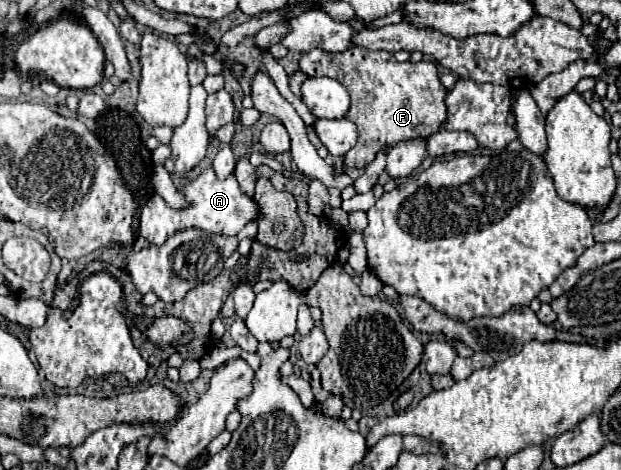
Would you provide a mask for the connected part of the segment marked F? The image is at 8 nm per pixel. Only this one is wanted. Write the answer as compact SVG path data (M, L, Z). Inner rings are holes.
M350 47L342 53L312 49L302 55L300 71L308 77L332 77L350 93L352 103L348 119L358 129L358 141L348 153L344 153L344 167L364 169L382 149L390 149L408 139L428 139L446 123L448 115L444 97L448 89L440 83L434 63L398 63L388 51L370 51L362 47Z

